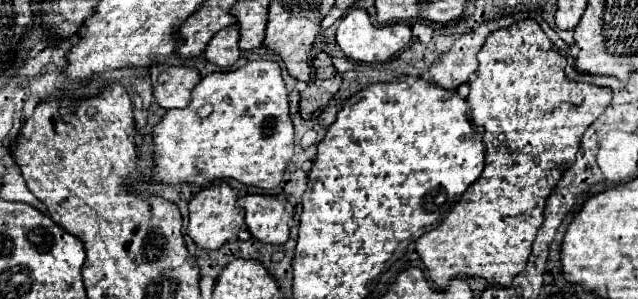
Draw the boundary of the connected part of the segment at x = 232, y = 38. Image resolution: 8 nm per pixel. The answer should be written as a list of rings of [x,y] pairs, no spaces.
[[[236,24],[220,30],[214,34],[214,38],[208,42],[204,54],[206,58],[216,64],[216,66],[222,66],[222,68],[228,68],[232,66],[238,58],[240,58],[240,48],[238,48],[238,28]]]

